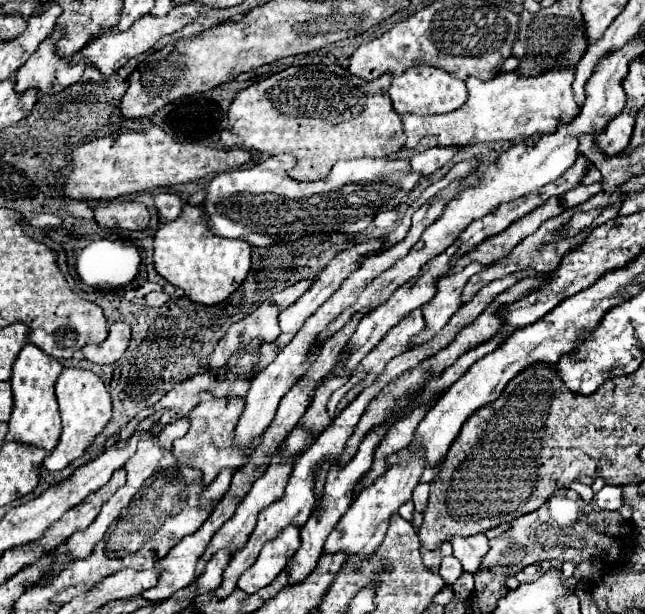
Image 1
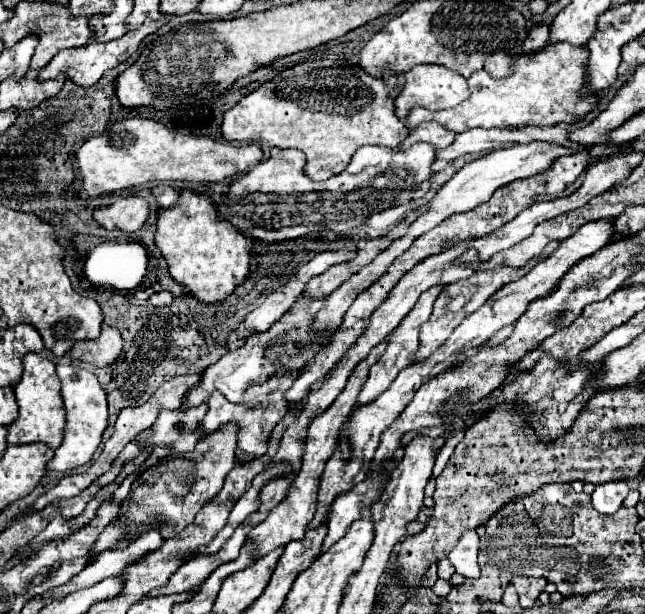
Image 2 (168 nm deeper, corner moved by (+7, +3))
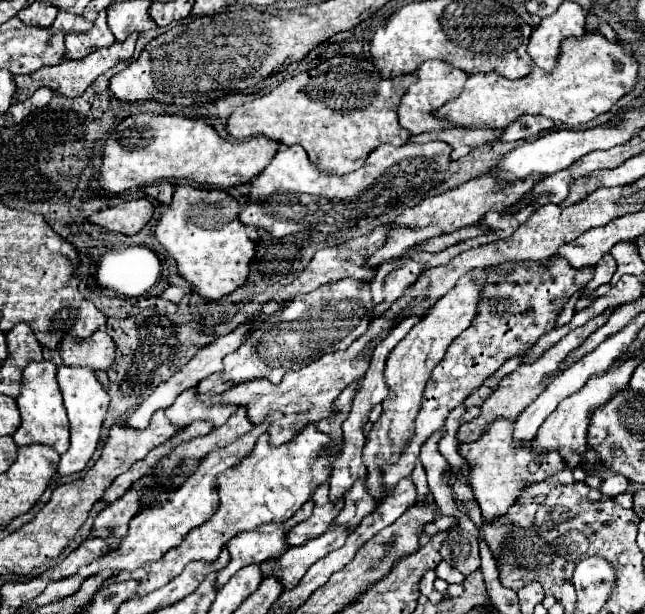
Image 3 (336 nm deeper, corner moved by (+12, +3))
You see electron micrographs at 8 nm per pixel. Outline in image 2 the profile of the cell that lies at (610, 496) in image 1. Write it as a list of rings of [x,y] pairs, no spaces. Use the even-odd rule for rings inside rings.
[[[607,482],[607,484],[595,486],[591,500],[593,500],[595,510],[599,510],[601,514],[613,514],[621,508],[627,492],[629,492],[627,482]]]

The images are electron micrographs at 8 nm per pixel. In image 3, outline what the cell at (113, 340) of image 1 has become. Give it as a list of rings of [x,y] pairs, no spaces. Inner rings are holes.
[[[104,328],[86,340],[66,336],[60,344],[60,356],[66,366],[88,366],[92,370],[106,370],[114,362],[114,352],[116,344]]]

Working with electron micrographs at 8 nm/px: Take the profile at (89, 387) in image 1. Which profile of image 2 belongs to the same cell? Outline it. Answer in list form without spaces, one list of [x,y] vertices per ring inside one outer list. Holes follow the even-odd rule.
[[[57,366],[57,376],[61,380],[61,398],[65,404],[65,430],[63,430],[63,442],[55,450],[55,456],[49,460],[47,468],[57,472],[67,472],[71,468],[83,466],[91,460],[97,446],[101,444],[103,430],[107,428],[107,398],[105,392],[97,380],[97,376],[89,370],[83,370],[79,366]]]

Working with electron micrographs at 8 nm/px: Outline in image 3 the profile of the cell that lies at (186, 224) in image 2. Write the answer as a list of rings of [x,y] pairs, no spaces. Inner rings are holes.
[[[176,186],[174,200],[168,210],[162,212],[162,218],[156,226],[156,238],[174,256],[180,276],[186,278],[194,286],[194,290],[206,300],[218,300],[222,296],[228,296],[230,292],[240,288],[250,274],[250,260],[255,256],[258,234],[257,228],[240,222],[238,216],[242,210],[244,206],[224,190]]]

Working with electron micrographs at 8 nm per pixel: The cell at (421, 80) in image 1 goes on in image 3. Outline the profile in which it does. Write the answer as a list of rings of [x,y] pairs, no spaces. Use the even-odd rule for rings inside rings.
[[[428,60],[424,62],[418,70],[416,70],[416,82],[408,88],[408,92],[402,96],[400,106],[398,106],[398,118],[400,124],[410,130],[412,134],[424,134],[424,132],[434,132],[434,130],[446,130],[446,128],[454,128],[452,122],[436,118],[434,112],[444,106],[448,100],[460,96],[464,82],[468,80],[468,74],[456,66],[450,66],[442,60]]]

